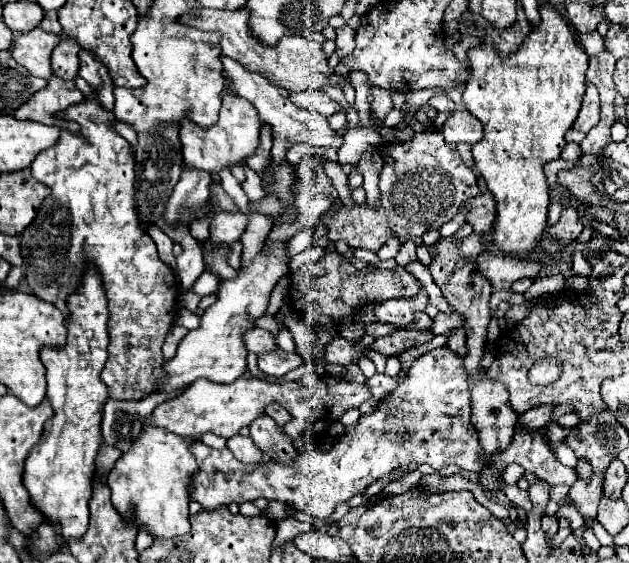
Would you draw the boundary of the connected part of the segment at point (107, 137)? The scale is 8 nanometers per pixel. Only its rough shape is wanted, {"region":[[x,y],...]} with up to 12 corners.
{"region":[[95,90],[31,162],[51,188],[19,236],[65,316],[85,264],[109,300],[101,380],[163,376],[179,284],[135,206],[135,156]]}

